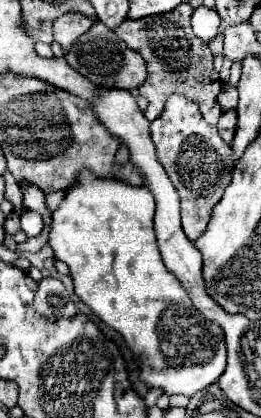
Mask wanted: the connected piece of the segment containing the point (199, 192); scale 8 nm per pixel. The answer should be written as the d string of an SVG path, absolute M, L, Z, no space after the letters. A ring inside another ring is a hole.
M173 94L169 96L169 100L165 102L165 108L161 112L161 116L157 120L151 122L151 138L157 146L157 156L161 160L161 164L165 166L167 174L169 174L169 180L173 182L173 186L177 188L179 196L181 196L181 224L183 224L183 230L187 234L189 240L197 240L201 236L201 232L207 228L207 222L209 222L209 214L211 214L211 208L221 200L223 196L223 190L229 186L231 182L231 174L233 174L233 164L227 164L225 166L225 160L223 160L223 154L217 154L217 148L229 148L217 134L217 128L215 126L209 126L203 118L201 118L201 112L199 112L199 106L195 102L191 102L189 98L181 96L181 94Z

